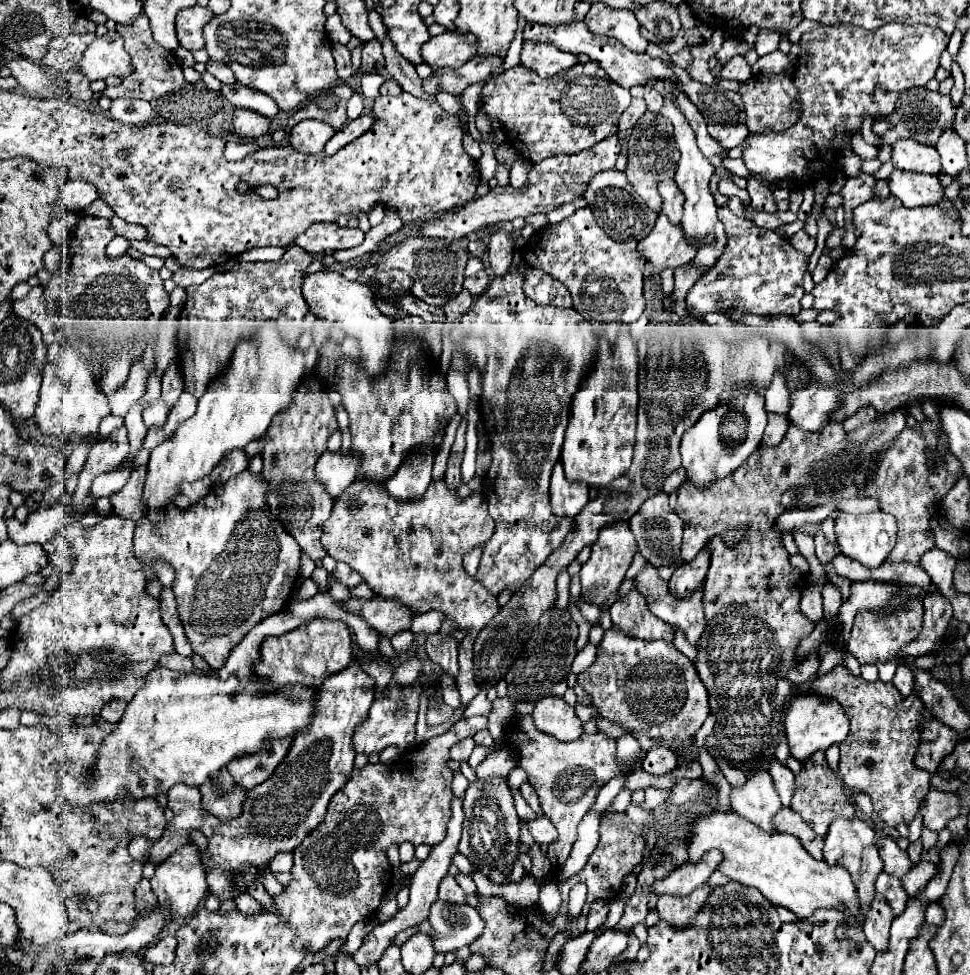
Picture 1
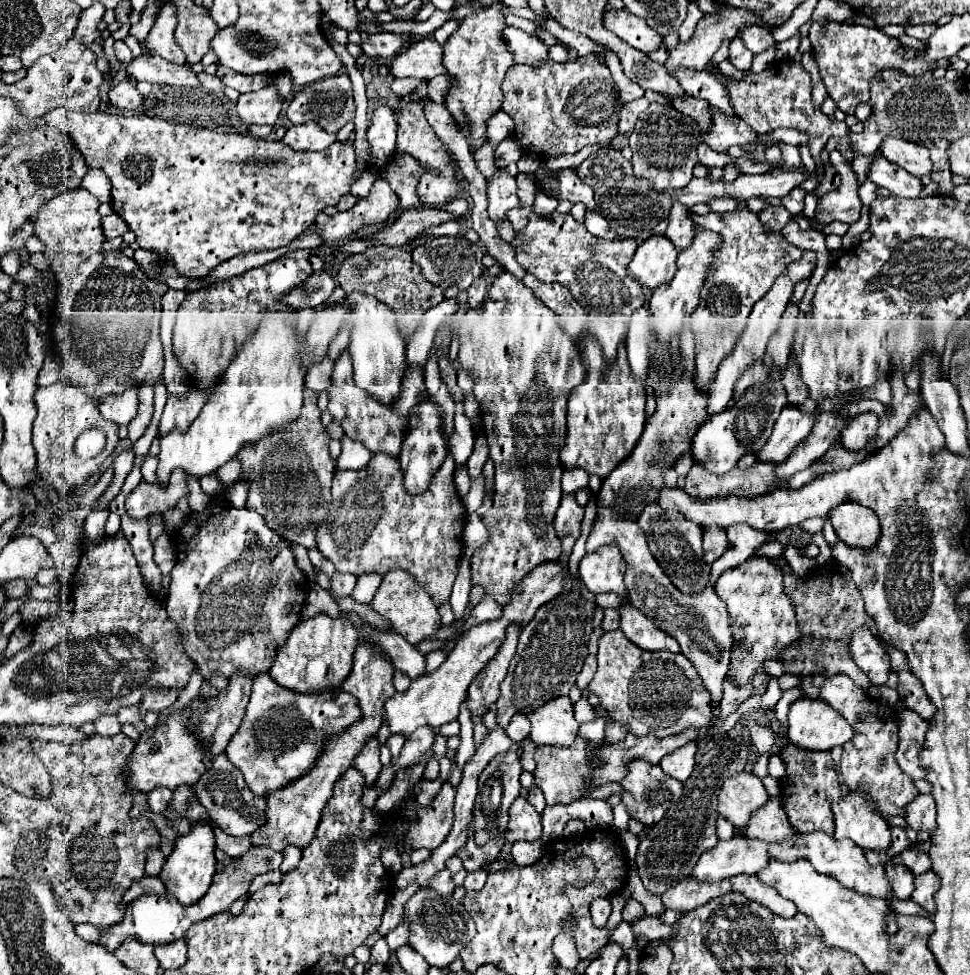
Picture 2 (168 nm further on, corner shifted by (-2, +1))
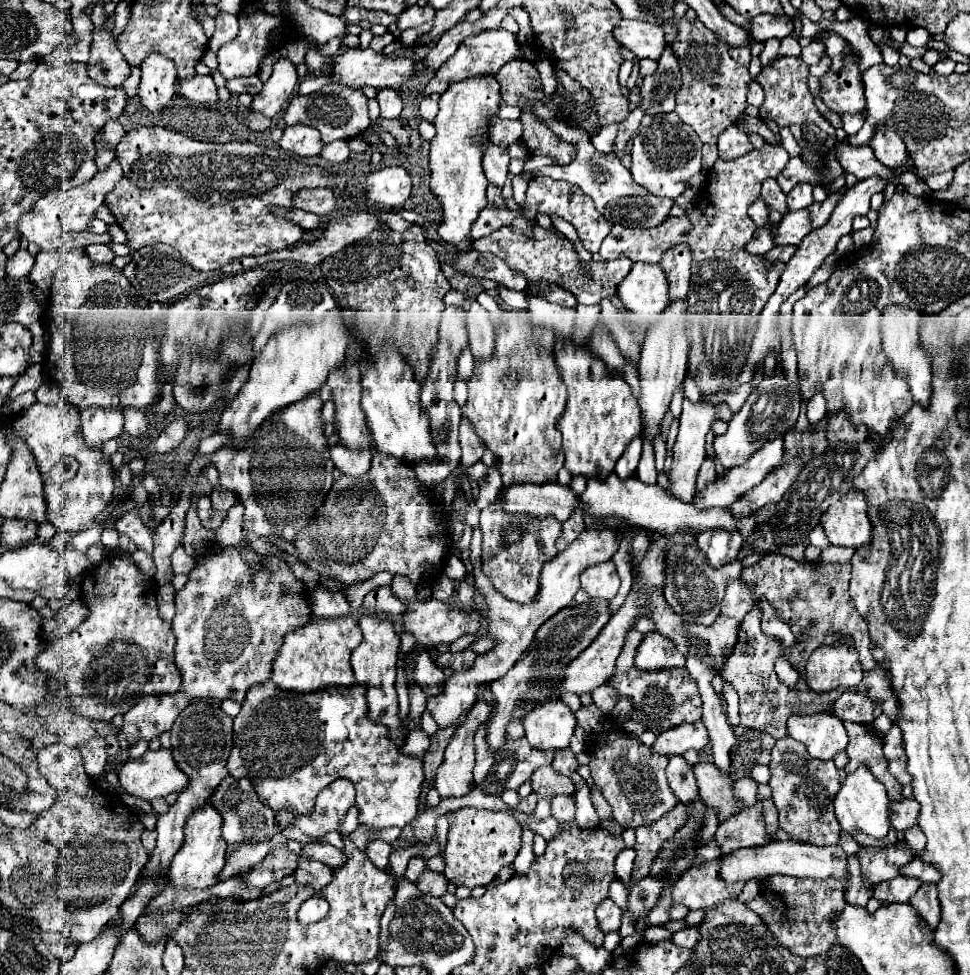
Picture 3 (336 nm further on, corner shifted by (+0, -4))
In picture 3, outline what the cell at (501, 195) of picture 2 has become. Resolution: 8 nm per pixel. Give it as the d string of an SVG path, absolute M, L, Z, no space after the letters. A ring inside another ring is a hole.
M484 140L484 156L482 156L482 166L484 174L490 182L502 186L508 176L508 162L510 154L504 146L494 146L490 140Z

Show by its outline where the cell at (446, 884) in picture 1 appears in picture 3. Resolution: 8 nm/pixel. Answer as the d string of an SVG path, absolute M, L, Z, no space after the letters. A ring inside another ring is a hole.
M424 870L416 882L416 886L420 888L420 892L424 894L430 894L430 896L444 896L446 894L446 886L448 886L448 880L444 874L440 872L432 872L432 870Z

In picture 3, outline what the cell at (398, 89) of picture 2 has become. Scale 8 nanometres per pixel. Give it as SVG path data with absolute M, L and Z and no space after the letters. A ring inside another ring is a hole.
M494 28L494 30L488 30L488 32L478 32L476 36L468 36L468 40L464 40L464 44L460 44L456 54L452 58L448 58L440 66L440 70L432 76L430 84L424 88L424 96L434 94L434 92L438 92L438 94L444 92L444 88L448 86L448 80L466 80L468 76L496 74L516 54L518 54L518 40L516 40L516 36L512 32L502 30L502 28Z

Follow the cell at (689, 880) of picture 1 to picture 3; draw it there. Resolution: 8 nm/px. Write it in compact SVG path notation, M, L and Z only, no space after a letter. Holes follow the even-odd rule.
M778 840L766 846L742 848L728 856L722 856L720 876L726 882L762 880L772 874L788 874L788 876L798 876L798 878L820 878L820 880L834 878L834 880L846 882L846 854L840 846L814 846L814 844L794 842L794 840L784 840L784 842Z

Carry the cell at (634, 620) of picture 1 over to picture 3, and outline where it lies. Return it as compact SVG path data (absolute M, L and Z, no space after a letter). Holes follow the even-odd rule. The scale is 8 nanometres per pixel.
M646 634L636 650L636 666L646 672L682 668L686 658L676 650L674 642L662 634Z

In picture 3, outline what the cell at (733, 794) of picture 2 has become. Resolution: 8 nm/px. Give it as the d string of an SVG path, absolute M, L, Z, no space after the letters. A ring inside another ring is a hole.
M698 762L698 764L692 766L692 770L694 770L694 776L698 780L700 798L704 800L704 804L708 804L708 806L718 810L720 822L724 822L728 816L740 812L738 810L740 802L734 800L734 796L732 796L734 778L724 776L710 762Z

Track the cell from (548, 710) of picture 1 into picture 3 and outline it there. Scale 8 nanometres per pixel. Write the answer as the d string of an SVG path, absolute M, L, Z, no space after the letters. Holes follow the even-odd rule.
M544 702L522 718L526 738L534 748L560 750L570 744L576 718L574 712L562 702Z

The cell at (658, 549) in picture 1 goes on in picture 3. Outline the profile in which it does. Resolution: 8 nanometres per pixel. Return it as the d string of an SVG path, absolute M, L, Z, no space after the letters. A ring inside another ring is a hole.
M670 544L668 556L666 556L666 588L664 598L672 606L672 610L690 624L714 624L716 616L720 614L720 604L724 600L724 588L728 580L738 578L742 572L740 560L732 562L732 570L724 568L712 568L706 560L700 548L694 544L690 548Z

